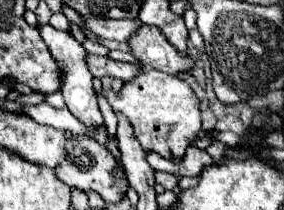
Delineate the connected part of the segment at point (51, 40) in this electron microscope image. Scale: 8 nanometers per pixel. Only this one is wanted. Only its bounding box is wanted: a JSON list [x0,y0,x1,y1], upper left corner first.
[39,26,105,130]

